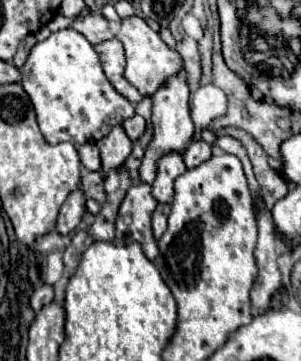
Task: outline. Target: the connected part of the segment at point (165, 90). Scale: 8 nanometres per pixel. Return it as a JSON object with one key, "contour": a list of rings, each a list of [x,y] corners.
{"contour":[[[183,69],[177,75],[169,77],[169,81],[165,81],[165,85],[161,85],[161,89],[157,89],[157,93],[153,95],[153,127],[155,127],[155,135],[141,163],[141,181],[149,185],[155,179],[155,171],[157,171],[155,161],[169,151],[183,151],[187,141],[191,141],[193,137],[193,121],[189,113],[189,83],[185,79]]]}

